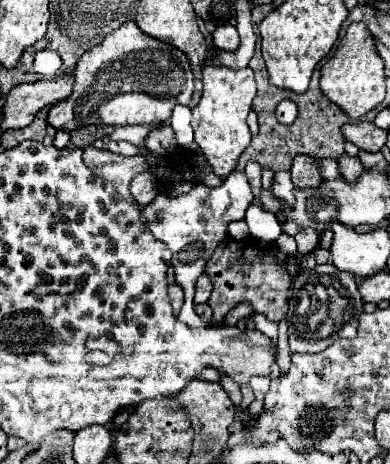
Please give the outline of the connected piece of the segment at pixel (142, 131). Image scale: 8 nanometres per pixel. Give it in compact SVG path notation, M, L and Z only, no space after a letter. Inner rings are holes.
M134 124L134 126L114 126L114 132L110 134L110 140L126 140L132 144L144 144L144 138L152 126L148 124Z

